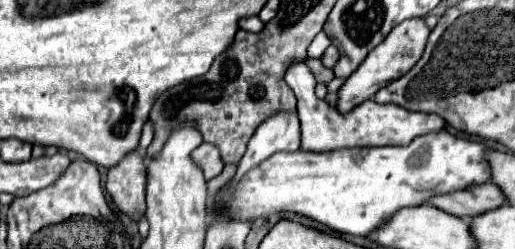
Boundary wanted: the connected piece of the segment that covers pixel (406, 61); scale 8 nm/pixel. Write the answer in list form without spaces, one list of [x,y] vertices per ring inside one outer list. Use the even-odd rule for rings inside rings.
[[[412,18],[412,20],[402,22],[400,26],[396,26],[396,28],[384,38],[384,42],[380,42],[380,44],[366,56],[366,60],[358,66],[358,70],[348,76],[348,80],[344,82],[344,86],[342,86],[340,92],[338,92],[338,102],[336,102],[338,110],[340,110],[340,112],[352,110],[352,108],[358,106],[360,102],[374,98],[374,94],[376,94],[382,86],[386,86],[386,84],[390,84],[392,80],[404,76],[404,74],[420,60],[420,56],[422,56],[422,52],[424,52],[424,46],[426,46],[428,34],[430,34],[430,30],[426,28],[424,18]]]

